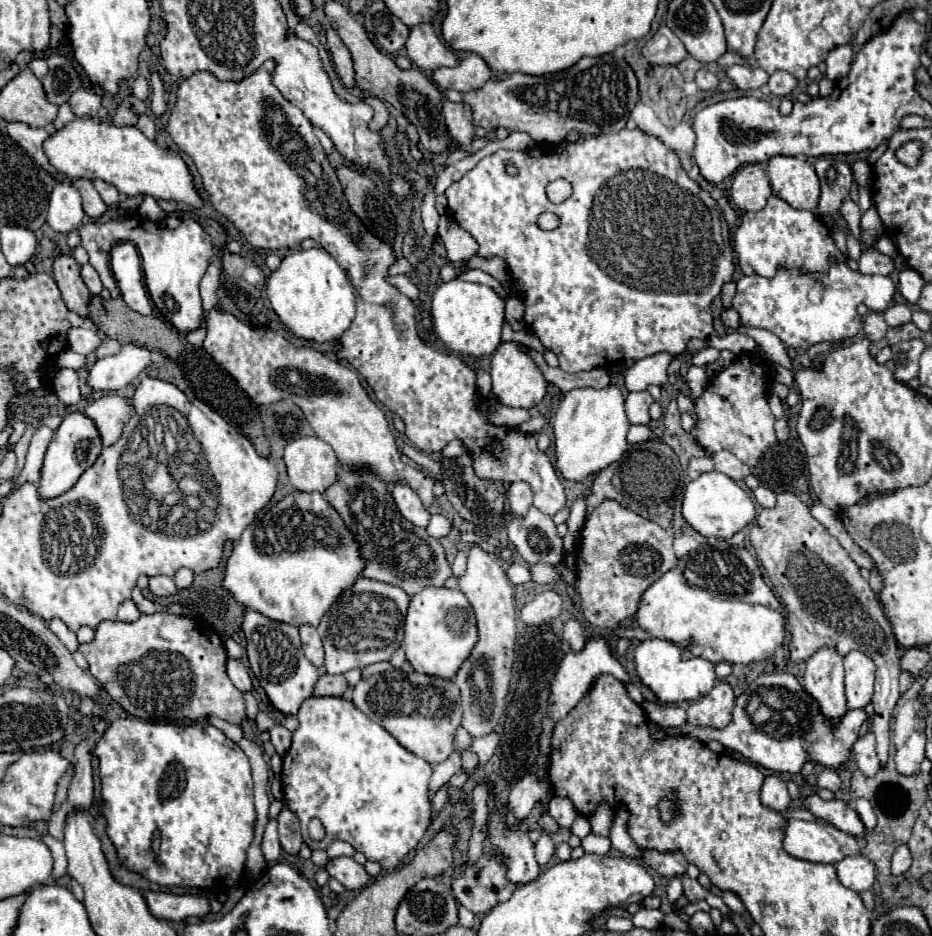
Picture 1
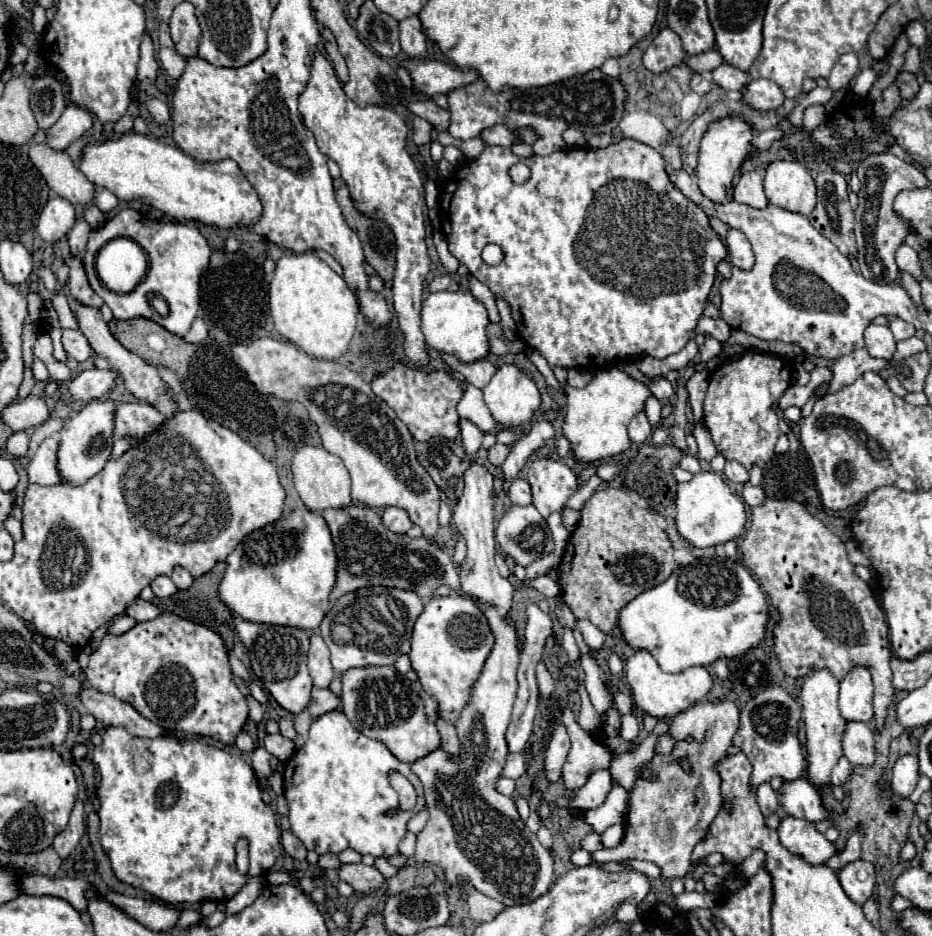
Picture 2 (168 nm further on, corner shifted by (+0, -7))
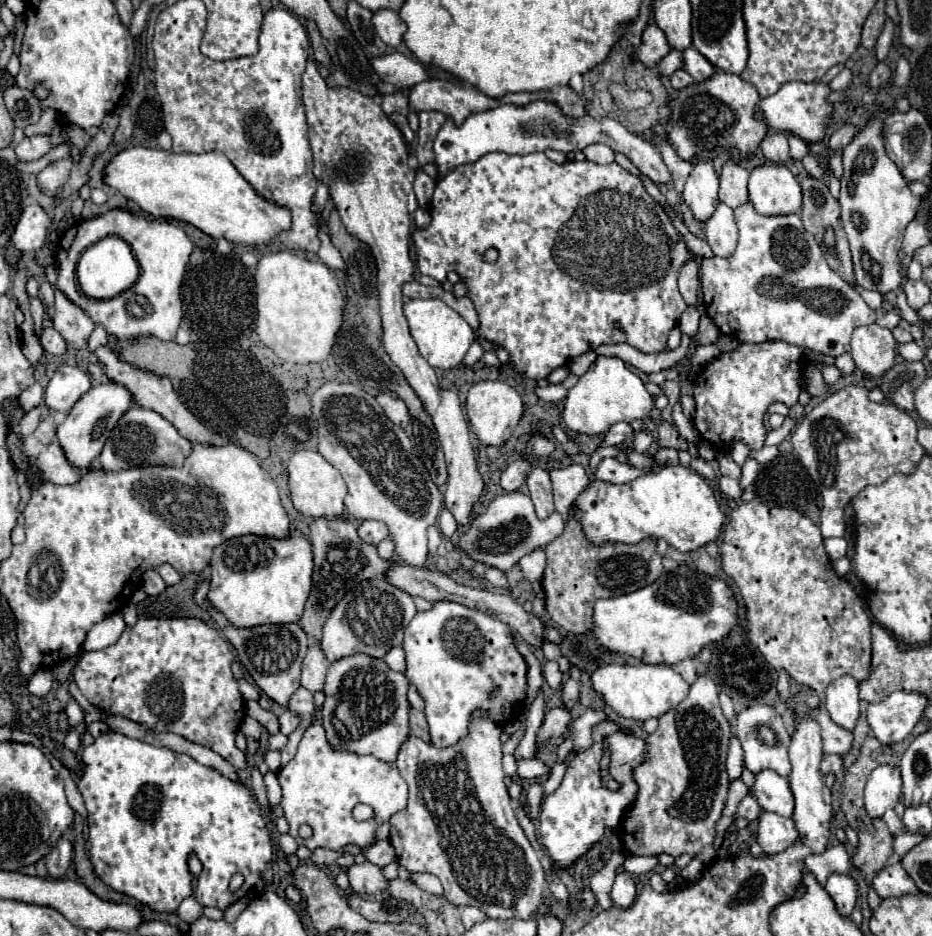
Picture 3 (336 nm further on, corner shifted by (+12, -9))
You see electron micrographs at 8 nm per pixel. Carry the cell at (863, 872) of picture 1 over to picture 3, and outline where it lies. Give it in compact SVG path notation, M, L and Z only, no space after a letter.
M833 873L823 887L831 895L831 899L835 901L839 913L849 917L853 907L855 907L855 901L857 901L857 883L855 883L855 879L851 875Z

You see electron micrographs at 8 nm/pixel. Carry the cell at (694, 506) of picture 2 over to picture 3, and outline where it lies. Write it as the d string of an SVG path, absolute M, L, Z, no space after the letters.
M683 465L661 467L659 473L637 477L635 481L625 485L595 481L577 497L577 505L579 505L579 513L577 513L579 523L583 525L583 531L591 543L603 543L603 541L639 543L641 539L655 535L655 537L663 537L677 551L695 551L715 541L725 523L725 513L719 509L719 503L711 487L707 485L707 481L697 471L689 471L689 467Z

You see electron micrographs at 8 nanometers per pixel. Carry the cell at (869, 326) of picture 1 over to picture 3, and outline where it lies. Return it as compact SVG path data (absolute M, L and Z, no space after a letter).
M879 325L857 327L851 337L851 355L857 369L871 377L881 377L895 363L895 339Z

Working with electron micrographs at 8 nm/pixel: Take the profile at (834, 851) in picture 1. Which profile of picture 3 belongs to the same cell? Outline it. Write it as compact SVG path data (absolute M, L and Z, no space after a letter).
M761 813L757 841L765 849L765 853L775 855L797 843L799 833L795 829L793 819L781 817L777 813Z

